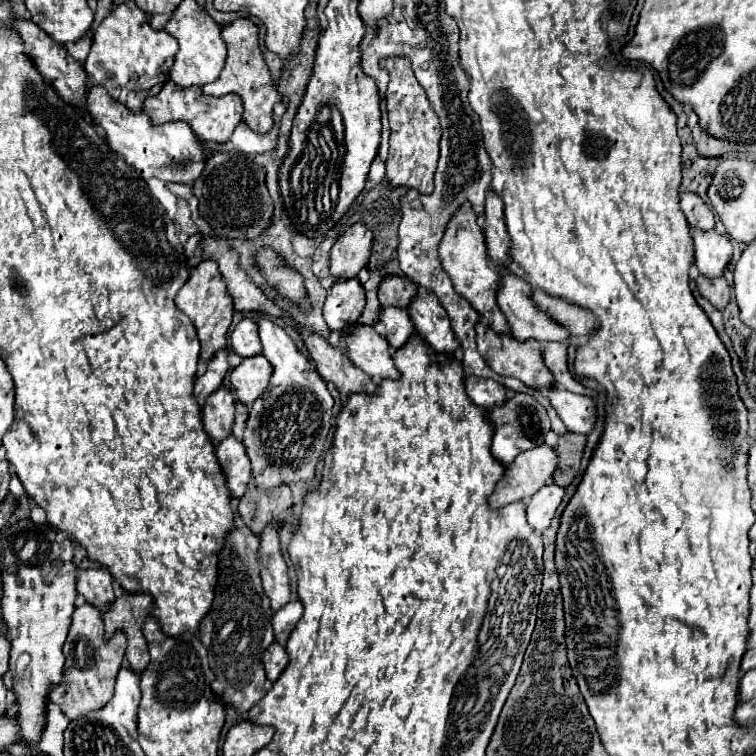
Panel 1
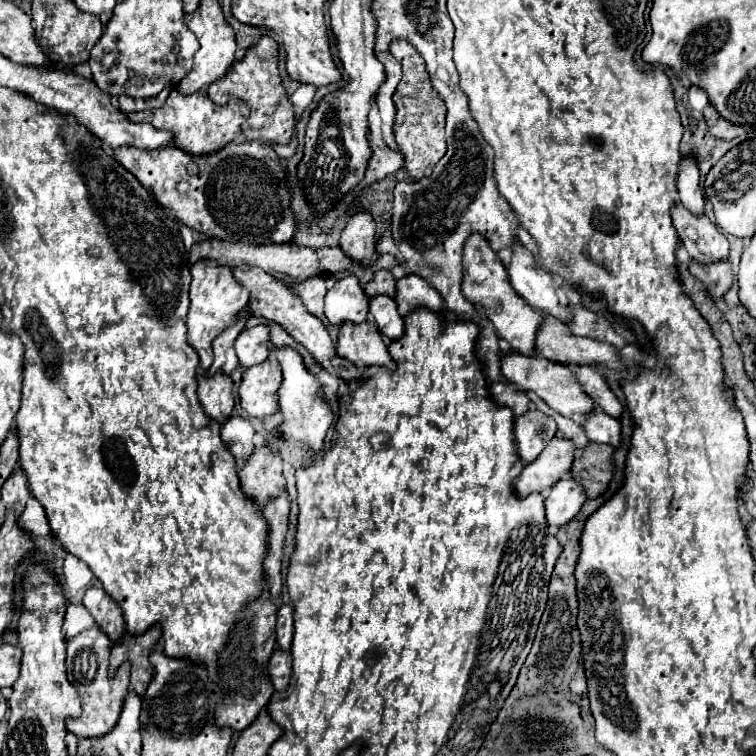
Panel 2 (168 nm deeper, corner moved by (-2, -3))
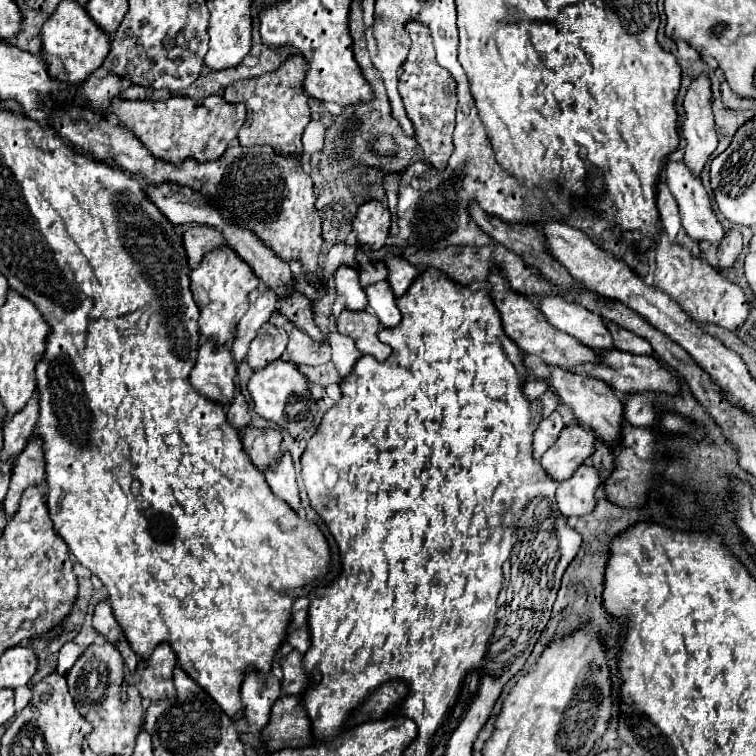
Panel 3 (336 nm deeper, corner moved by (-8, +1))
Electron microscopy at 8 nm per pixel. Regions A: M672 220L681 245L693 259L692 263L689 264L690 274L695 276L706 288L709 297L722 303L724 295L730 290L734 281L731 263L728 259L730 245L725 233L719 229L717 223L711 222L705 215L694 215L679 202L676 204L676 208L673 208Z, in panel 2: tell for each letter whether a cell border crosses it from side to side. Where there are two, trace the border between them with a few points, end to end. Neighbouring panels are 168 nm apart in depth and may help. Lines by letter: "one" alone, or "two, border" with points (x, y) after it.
A: two, border (727, 259), (711, 263), (693, 261)

